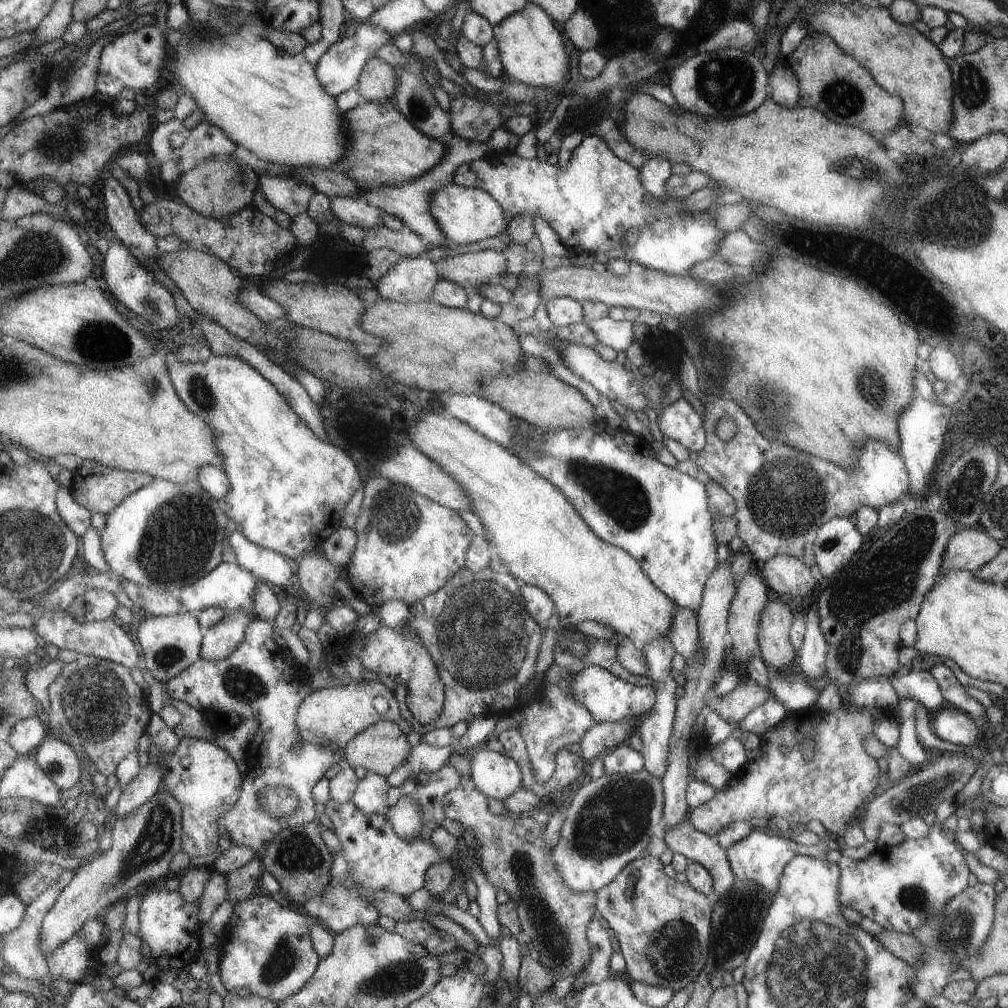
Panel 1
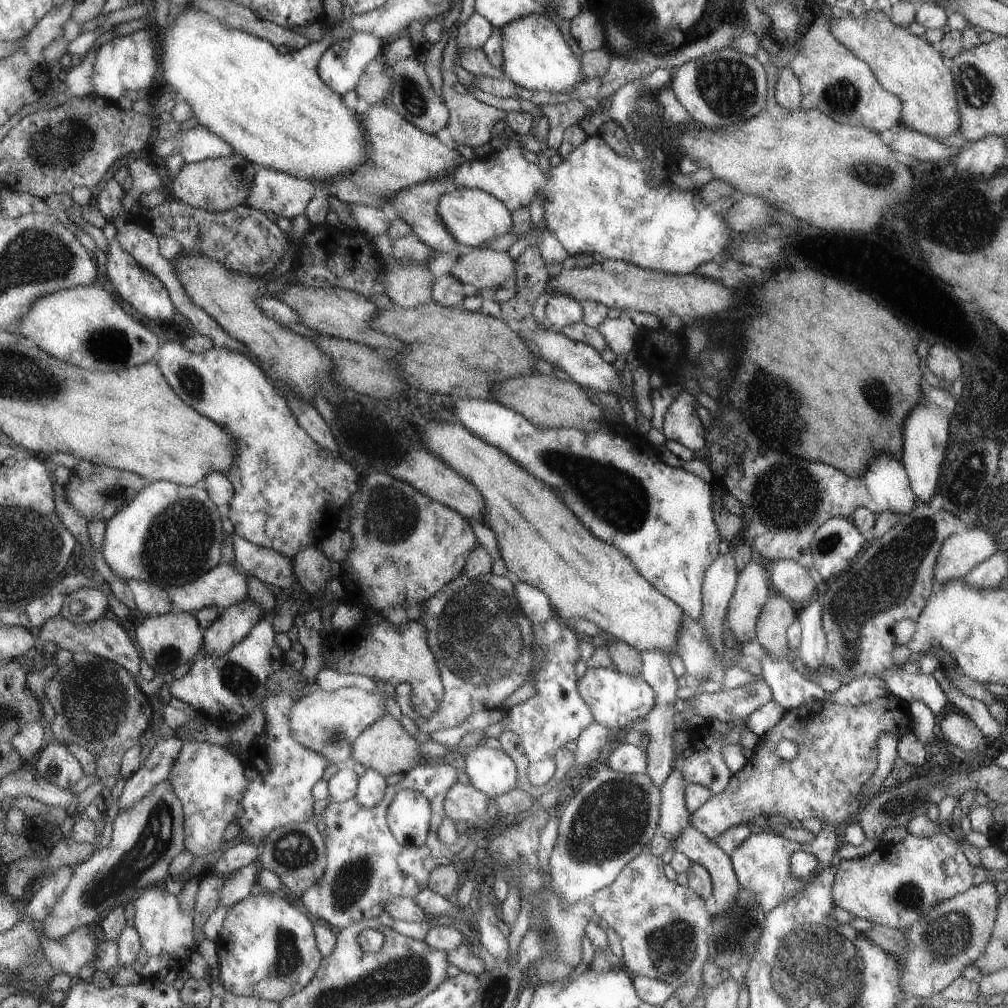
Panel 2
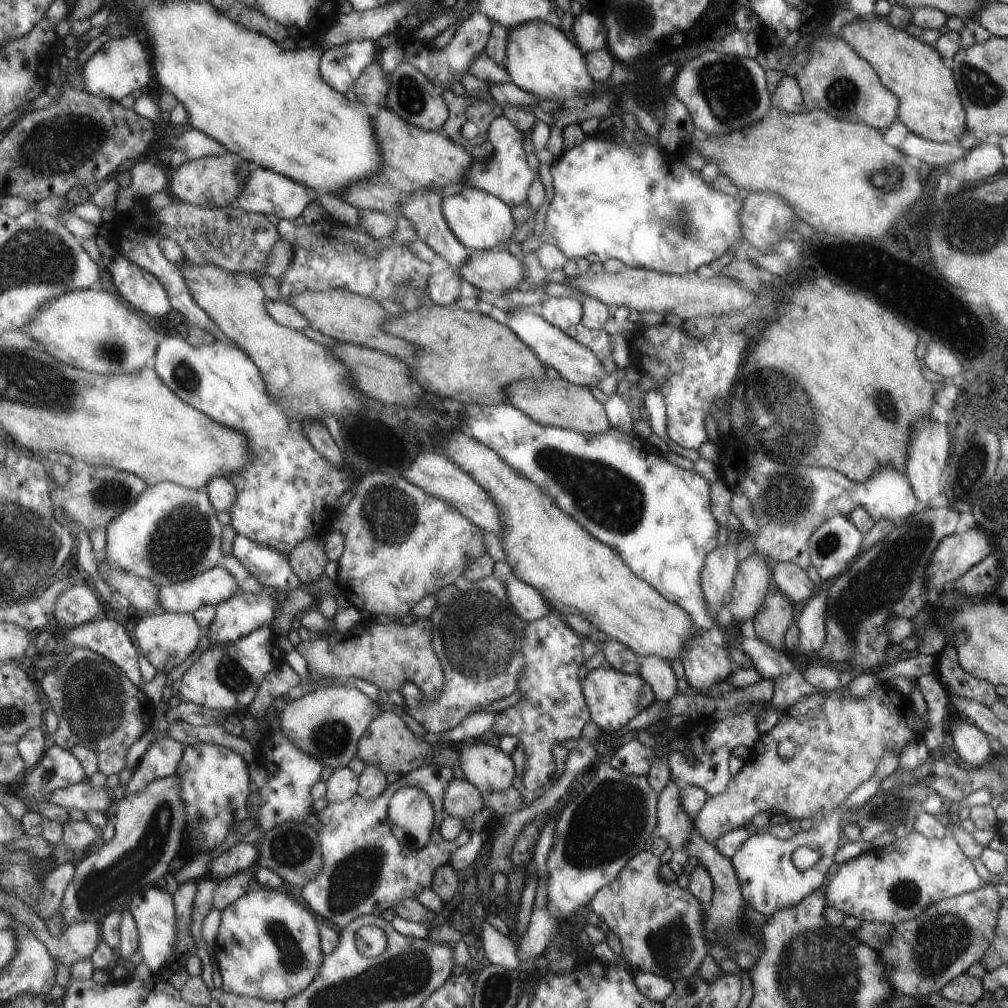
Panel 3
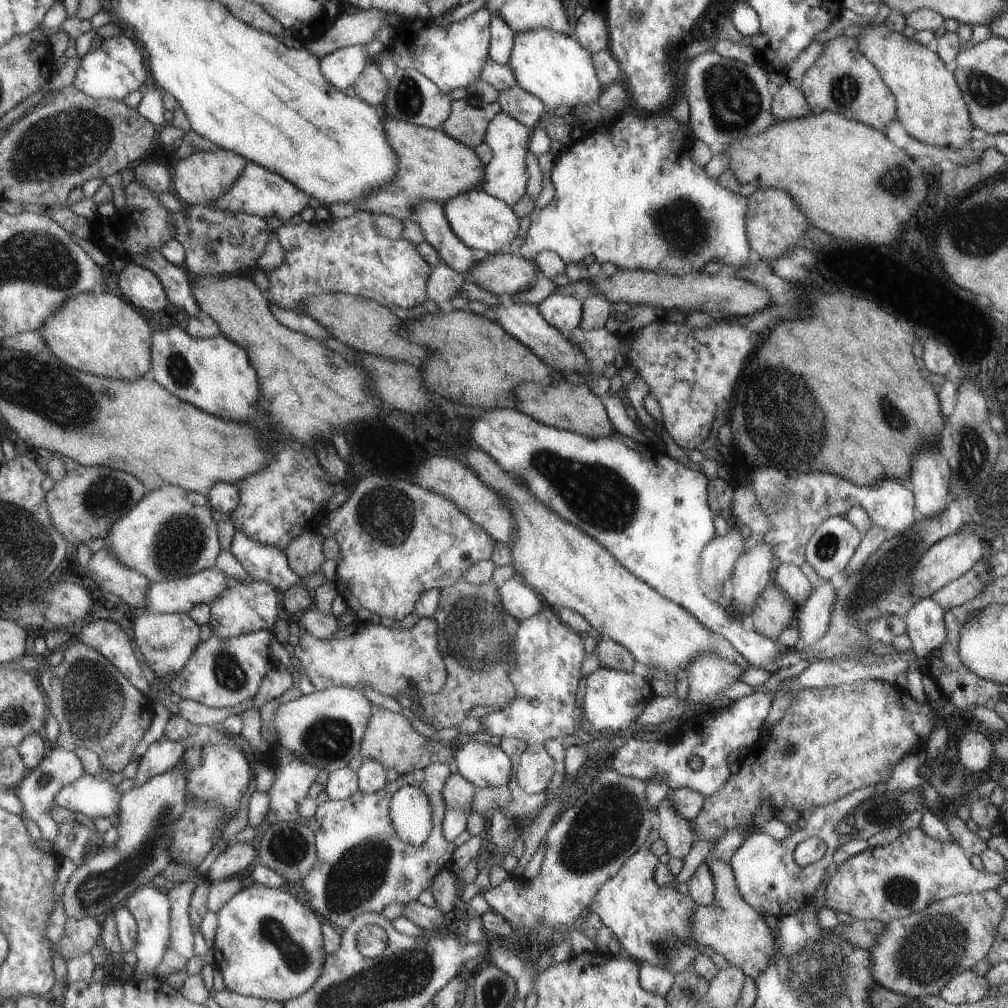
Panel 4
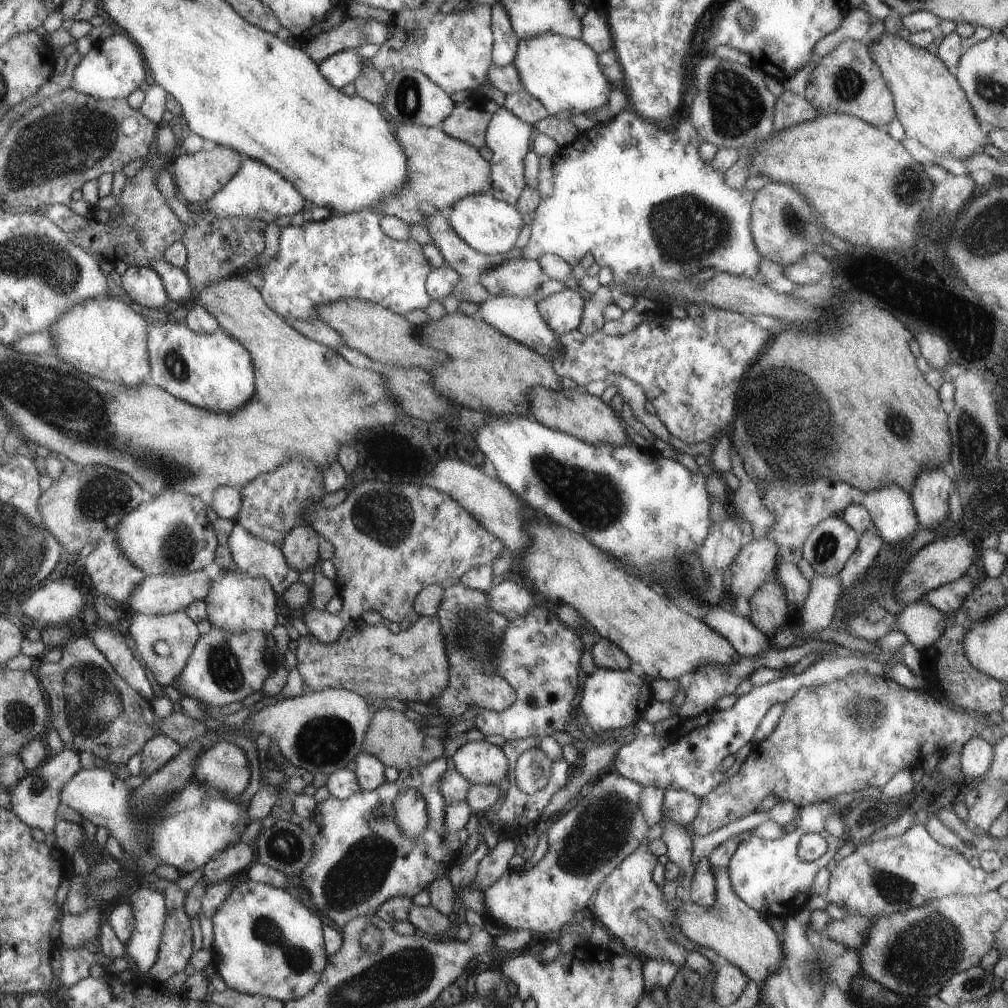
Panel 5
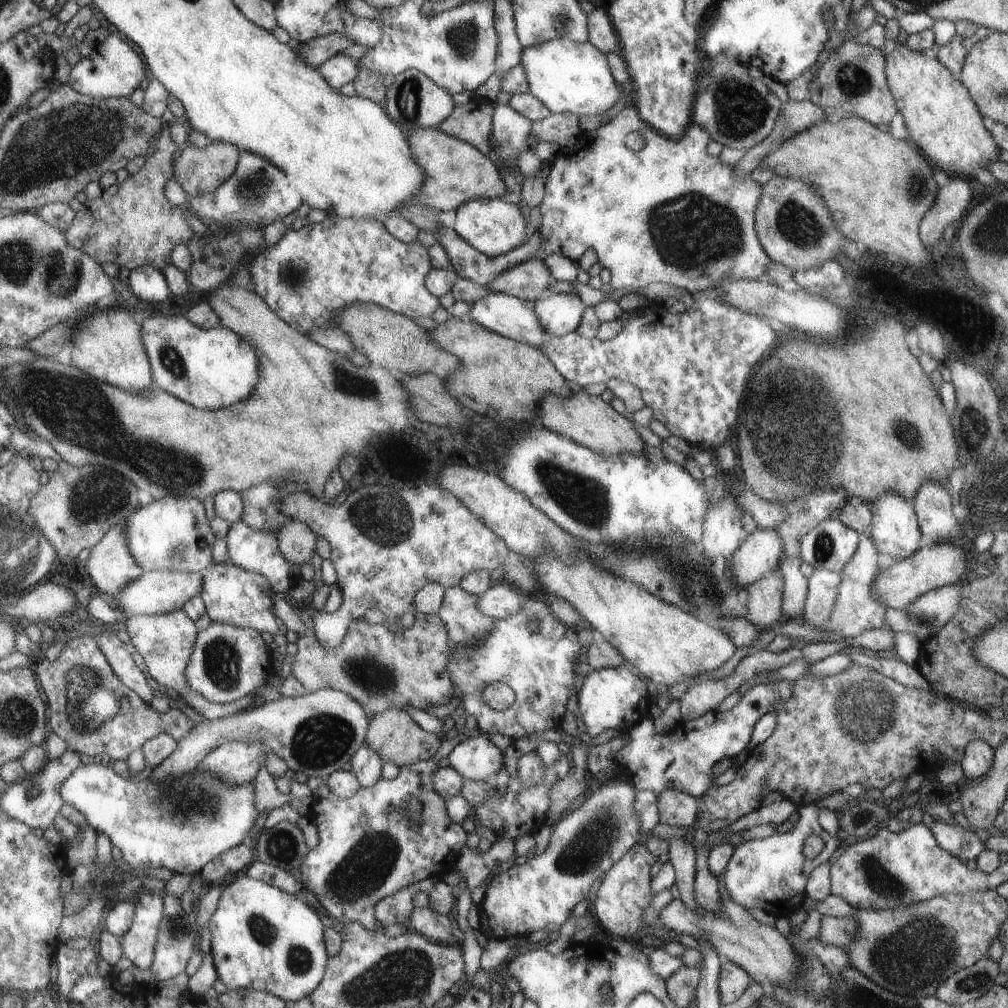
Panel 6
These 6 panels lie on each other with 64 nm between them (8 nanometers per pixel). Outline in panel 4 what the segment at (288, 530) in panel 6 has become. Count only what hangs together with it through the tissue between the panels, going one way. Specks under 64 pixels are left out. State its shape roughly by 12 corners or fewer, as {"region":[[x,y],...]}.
{"region":[[305,531],[287,547],[290,567],[302,578],[322,572],[326,536]]}

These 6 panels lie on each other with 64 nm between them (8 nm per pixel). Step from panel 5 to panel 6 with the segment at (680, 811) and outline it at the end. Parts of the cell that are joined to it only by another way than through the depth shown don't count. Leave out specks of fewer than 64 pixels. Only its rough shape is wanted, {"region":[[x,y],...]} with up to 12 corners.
{"region":[[678,790],[658,794],[659,823],[691,826],[696,798]]}

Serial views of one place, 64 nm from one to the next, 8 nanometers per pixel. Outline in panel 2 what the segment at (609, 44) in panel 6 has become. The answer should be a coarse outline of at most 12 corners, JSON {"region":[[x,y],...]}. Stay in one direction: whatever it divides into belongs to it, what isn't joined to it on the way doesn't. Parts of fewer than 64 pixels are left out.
{"region":[[579,11],[569,34],[582,53],[606,48],[604,24],[597,15]]}

